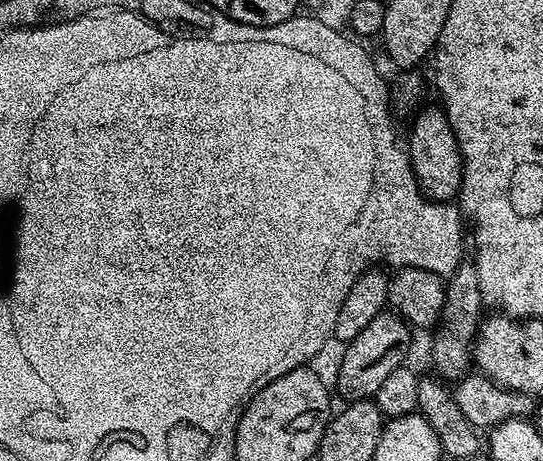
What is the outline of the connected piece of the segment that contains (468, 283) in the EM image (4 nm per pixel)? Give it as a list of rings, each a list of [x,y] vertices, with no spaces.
[[[474,263],[459,264],[455,273],[446,282],[443,311],[433,329],[435,342],[431,345],[431,361],[435,364],[434,372],[440,378],[454,383],[459,378],[468,376],[473,365],[472,349],[475,335],[479,331],[481,318],[484,316],[483,308],[485,308],[485,302],[483,292],[479,290],[477,267]]]

